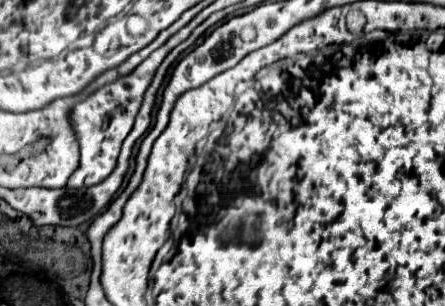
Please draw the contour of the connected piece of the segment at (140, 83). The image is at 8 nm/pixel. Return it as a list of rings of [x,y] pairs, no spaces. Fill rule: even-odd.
[[[153,52],[145,62],[141,62],[131,74],[117,78],[111,84],[105,84],[103,88],[95,90],[89,98],[75,104],[69,112],[69,122],[73,124],[73,130],[79,140],[81,150],[81,164],[69,178],[69,188],[89,188],[99,182],[103,182],[117,166],[117,156],[121,150],[123,140],[133,128],[133,120],[139,112],[139,106],[143,102],[143,94],[149,88],[163,56],[159,52]]]

